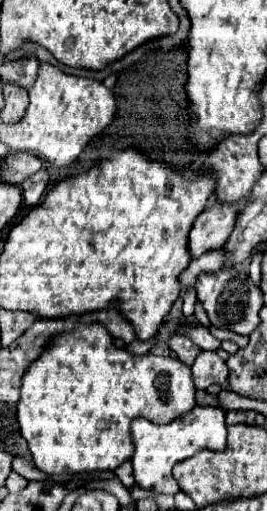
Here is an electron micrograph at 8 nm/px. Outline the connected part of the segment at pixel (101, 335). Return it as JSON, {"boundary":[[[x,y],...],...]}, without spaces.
{"boundary":[[[81,323],[77,325],[77,329],[73,329],[73,333],[67,333],[67,337],[51,337],[51,341],[47,341],[47,349],[43,349],[43,353],[39,353],[39,357],[27,367],[27,373],[23,375],[21,381],[21,399],[17,405],[17,417],[19,417],[19,427],[23,437],[29,443],[29,449],[33,453],[35,465],[53,477],[69,477],[73,473],[83,473],[83,471],[113,471],[117,469],[125,459],[129,459],[133,455],[133,445],[131,445],[131,421],[135,417],[147,417],[151,421],[173,421],[175,417],[191,411],[195,407],[195,383],[193,383],[193,375],[191,375],[191,367],[183,365],[177,357],[169,355],[169,357],[161,357],[161,355],[133,355],[127,349],[121,349],[115,345],[115,339],[111,337],[111,333],[107,331],[107,327],[103,323]]]}

